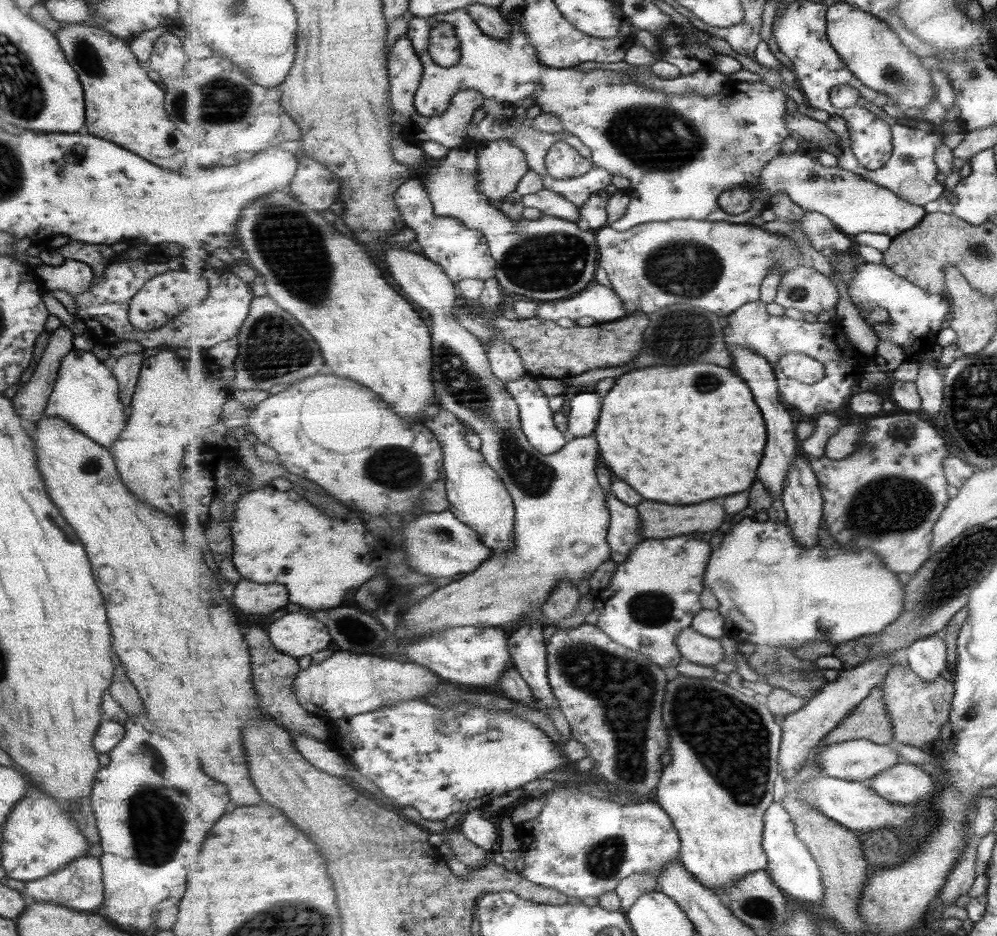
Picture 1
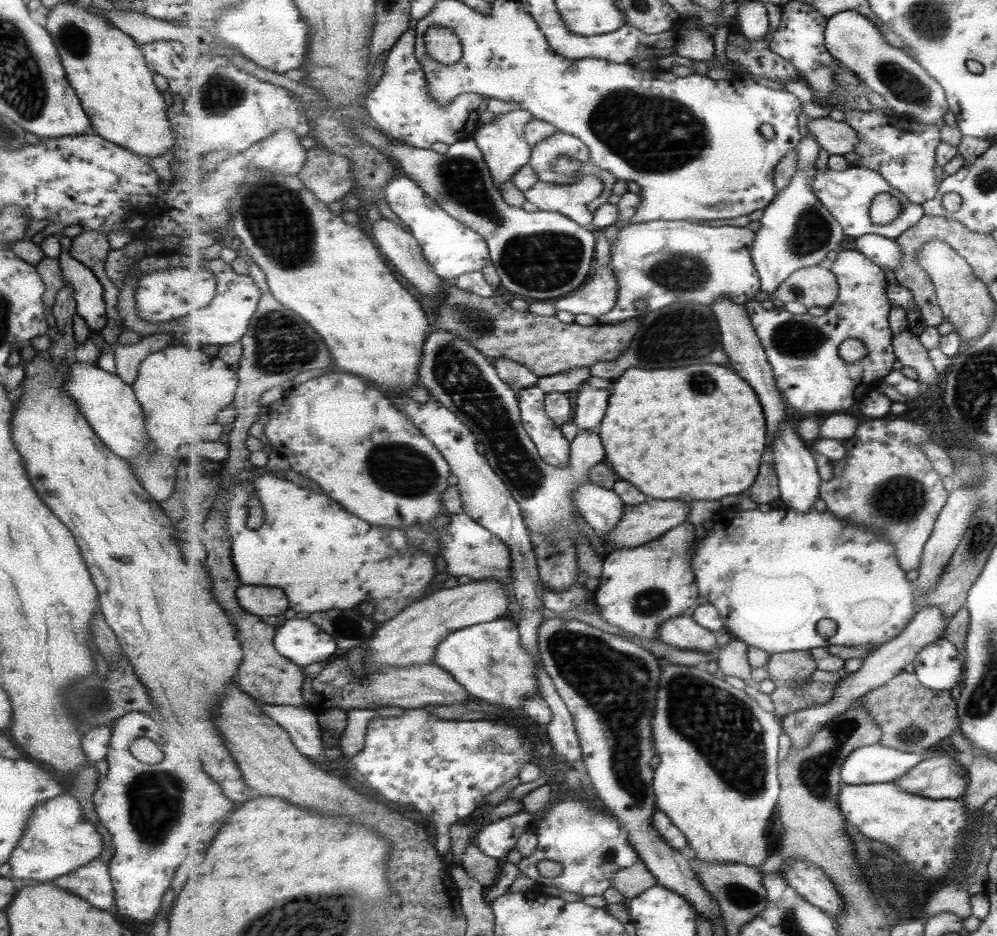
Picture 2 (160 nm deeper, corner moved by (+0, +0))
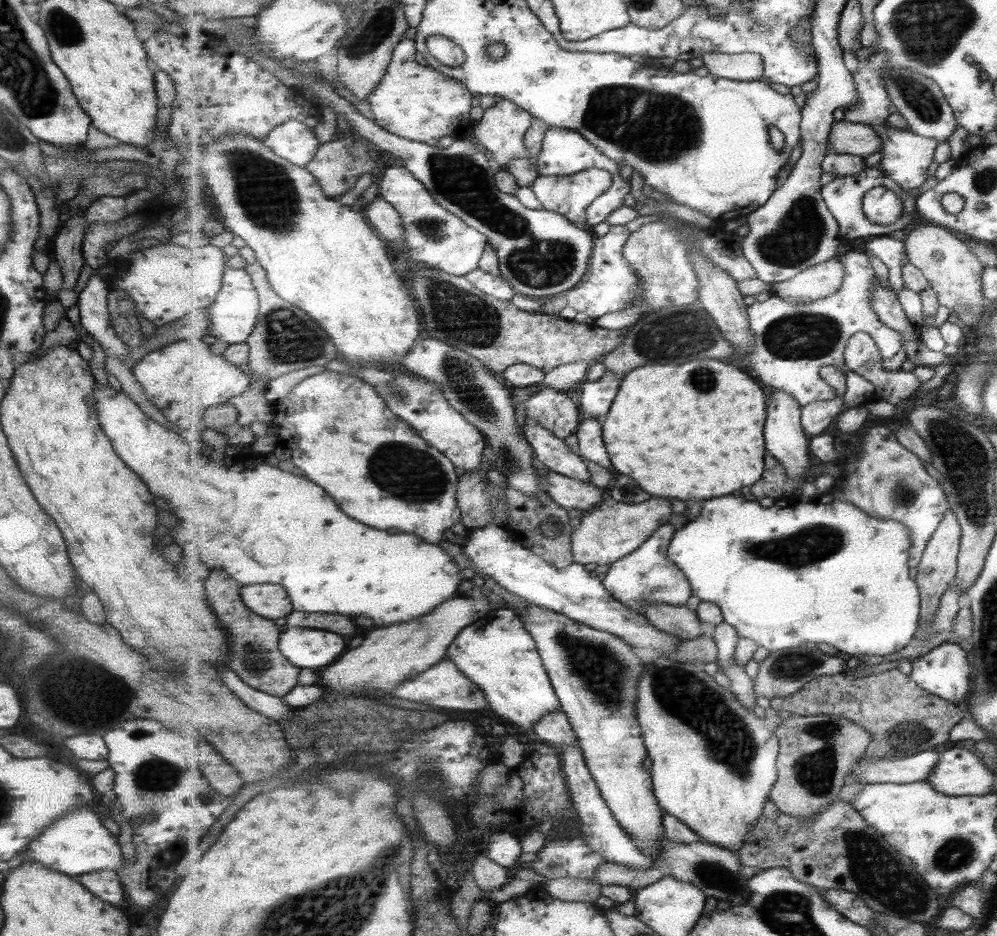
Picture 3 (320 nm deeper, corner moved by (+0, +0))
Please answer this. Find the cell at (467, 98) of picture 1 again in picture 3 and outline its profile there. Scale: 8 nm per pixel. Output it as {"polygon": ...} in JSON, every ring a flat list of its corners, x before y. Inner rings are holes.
{"polygon":[[403,39,395,47,387,74,379,83,379,87,370,94,367,101,375,116,374,122,381,128,415,142,437,146,439,140,446,136,465,140,465,138,474,135,476,125,471,120,474,96,475,94,469,92,467,88,463,88,458,80,439,72,429,64,425,64,419,56,415,39]]}

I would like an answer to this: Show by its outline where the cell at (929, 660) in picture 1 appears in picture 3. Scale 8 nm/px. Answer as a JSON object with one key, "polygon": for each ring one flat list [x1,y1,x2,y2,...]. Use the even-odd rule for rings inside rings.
{"polygon":[[958,642,941,643,927,654,914,658,911,661,911,678,923,689,937,696,960,704,966,703,972,692,974,666,967,660,967,652,959,646]]}

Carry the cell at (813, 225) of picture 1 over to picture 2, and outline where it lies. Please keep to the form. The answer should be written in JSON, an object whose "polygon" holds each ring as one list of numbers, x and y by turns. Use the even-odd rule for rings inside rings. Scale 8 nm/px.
{"polygon":[[811,133,802,138,797,146,798,171,791,179,791,184,773,199,759,219,762,227,757,231,757,239,752,244,752,256,762,280,762,291,768,294,777,292,795,271,826,264,827,254,831,250,840,251,839,246,845,240,842,225,812,189,812,182,818,174,815,164,821,149,819,141]]}

